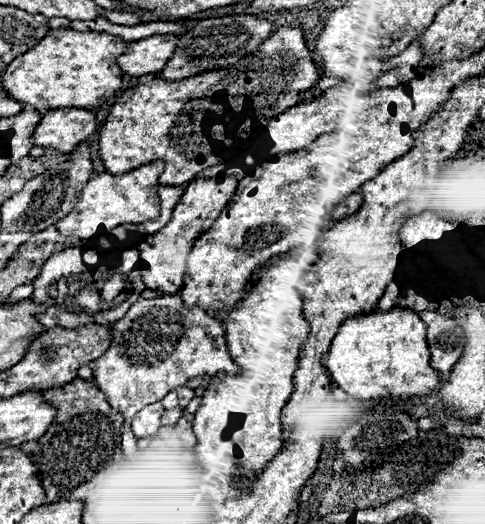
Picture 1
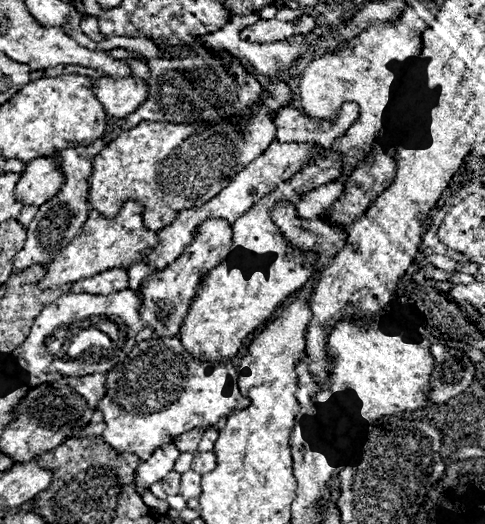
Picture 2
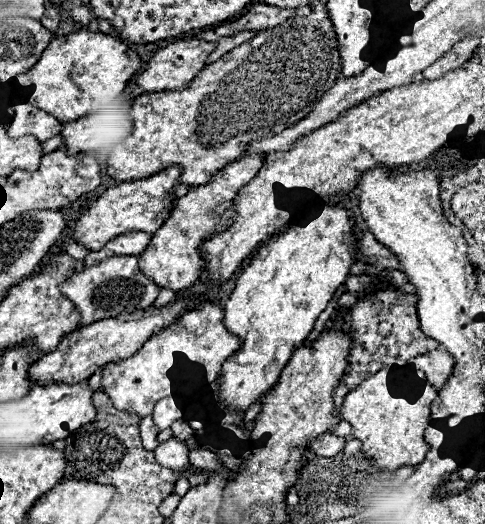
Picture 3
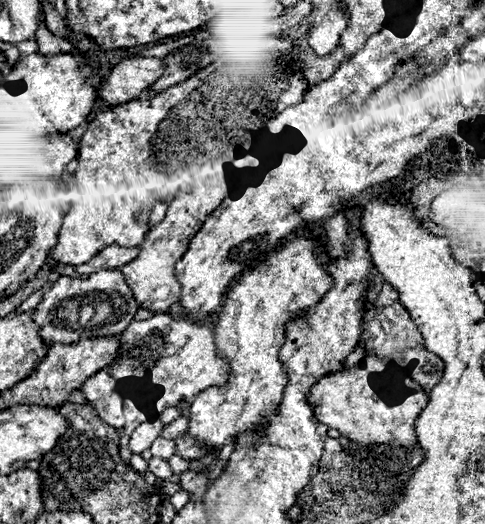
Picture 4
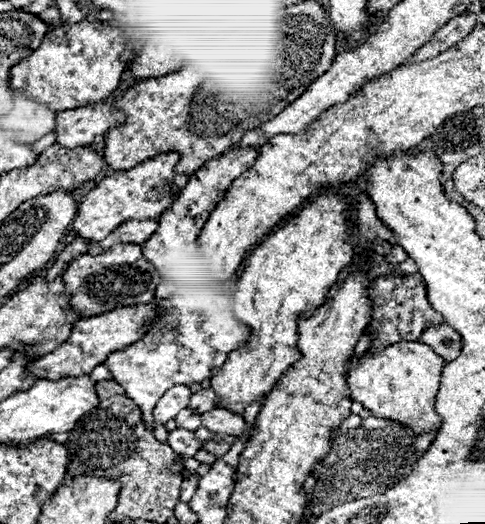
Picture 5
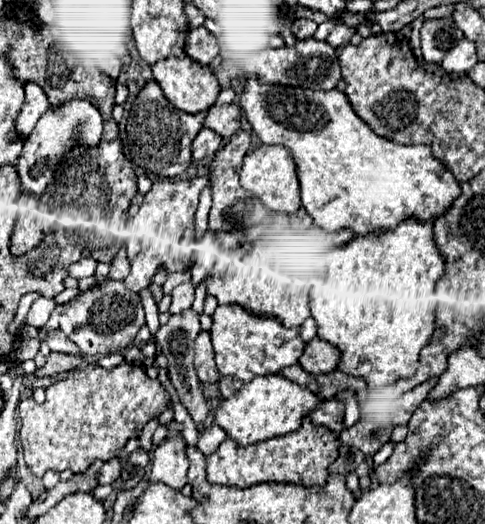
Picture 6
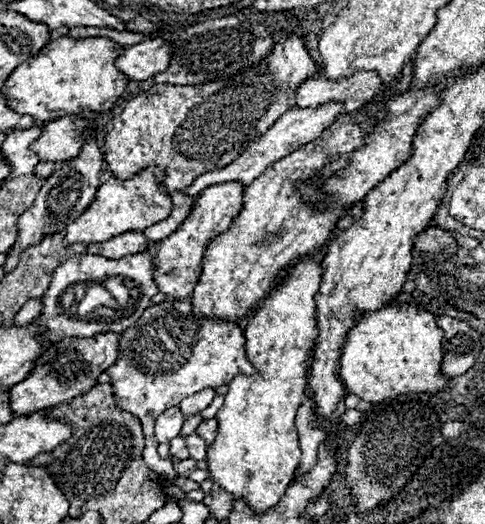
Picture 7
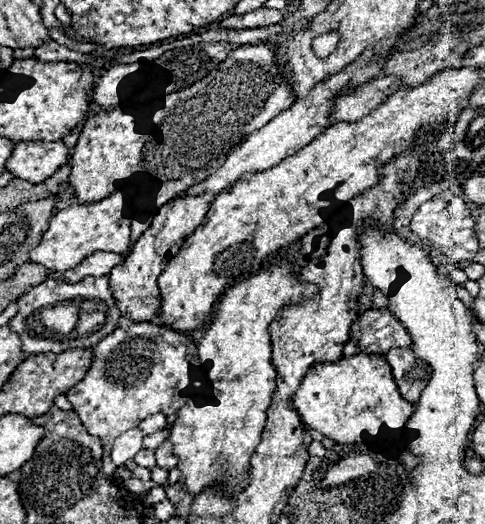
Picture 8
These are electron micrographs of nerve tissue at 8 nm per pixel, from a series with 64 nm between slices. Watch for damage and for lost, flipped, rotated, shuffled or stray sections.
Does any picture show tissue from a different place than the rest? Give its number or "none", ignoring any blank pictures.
6

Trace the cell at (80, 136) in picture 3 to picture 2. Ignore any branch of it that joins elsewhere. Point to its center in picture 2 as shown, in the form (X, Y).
(44, 178)

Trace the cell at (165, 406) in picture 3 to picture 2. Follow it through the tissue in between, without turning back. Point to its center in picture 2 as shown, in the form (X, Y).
(163, 462)

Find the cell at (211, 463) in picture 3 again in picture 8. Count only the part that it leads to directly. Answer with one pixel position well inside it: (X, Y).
(183, 500)

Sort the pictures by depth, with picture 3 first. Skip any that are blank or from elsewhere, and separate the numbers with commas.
3, 5, 4, 8, 1, 7, 2

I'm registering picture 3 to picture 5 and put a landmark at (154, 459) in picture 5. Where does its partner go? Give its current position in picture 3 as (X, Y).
(141, 472)

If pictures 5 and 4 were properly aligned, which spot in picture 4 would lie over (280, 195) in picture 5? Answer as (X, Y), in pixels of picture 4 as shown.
(262, 221)

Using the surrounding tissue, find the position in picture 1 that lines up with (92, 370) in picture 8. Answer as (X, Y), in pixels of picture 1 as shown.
(117, 341)

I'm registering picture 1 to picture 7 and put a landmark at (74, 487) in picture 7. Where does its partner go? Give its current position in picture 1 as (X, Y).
(50, 480)

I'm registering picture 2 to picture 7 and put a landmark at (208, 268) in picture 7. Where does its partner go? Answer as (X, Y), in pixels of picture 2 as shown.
(197, 302)

